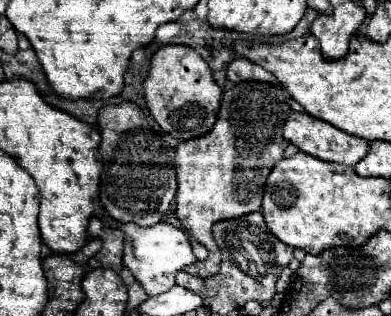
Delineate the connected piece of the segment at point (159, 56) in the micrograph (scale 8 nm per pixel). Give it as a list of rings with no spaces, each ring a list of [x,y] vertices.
[[[159,48],[151,58],[151,70],[143,86],[147,108],[163,132],[177,140],[191,140],[207,134],[213,128],[221,104],[221,88],[213,80],[207,62],[193,48]]]

